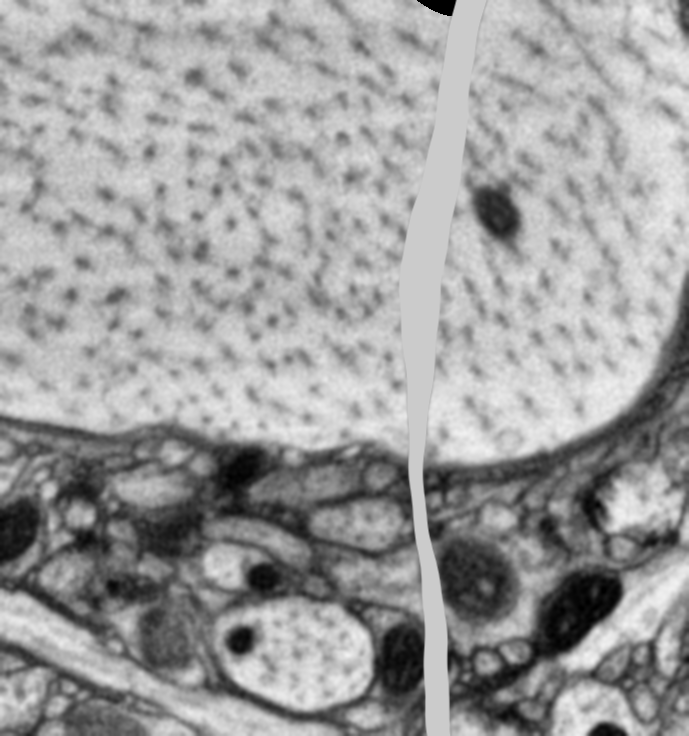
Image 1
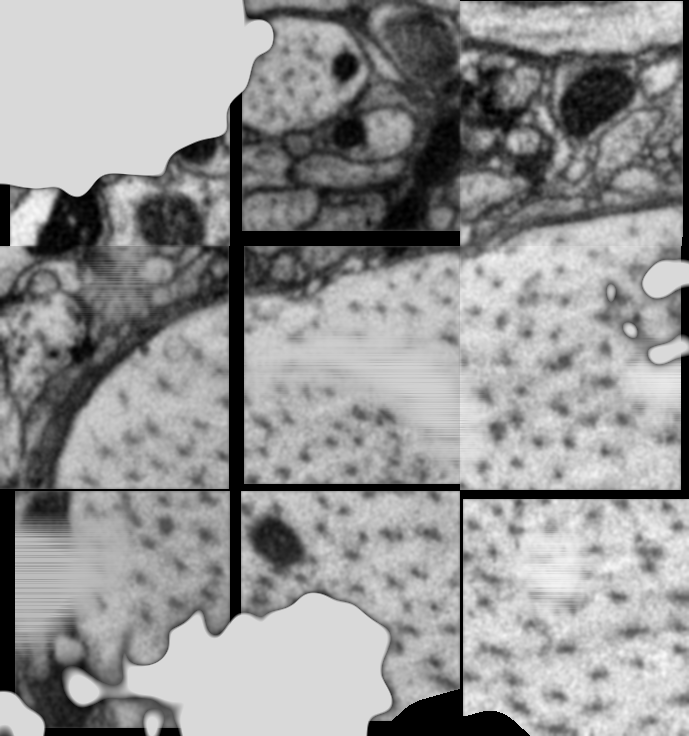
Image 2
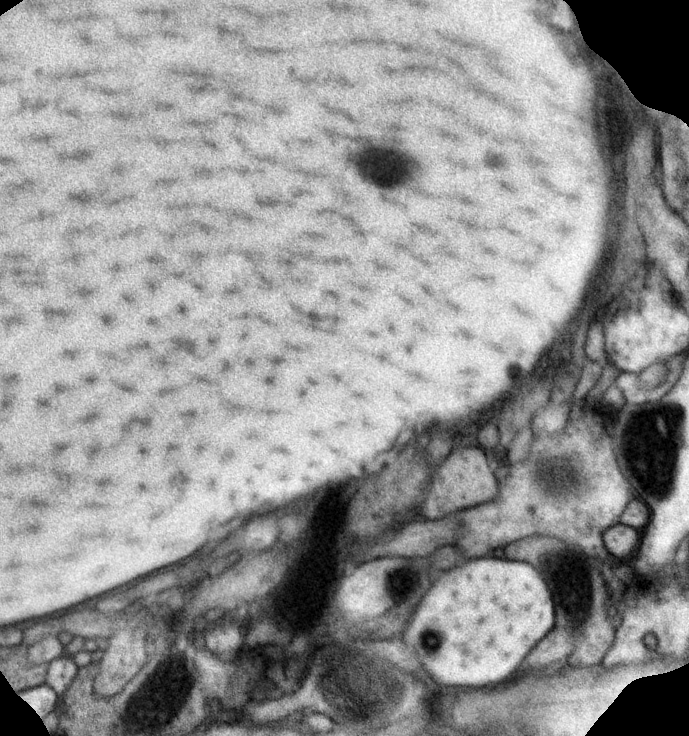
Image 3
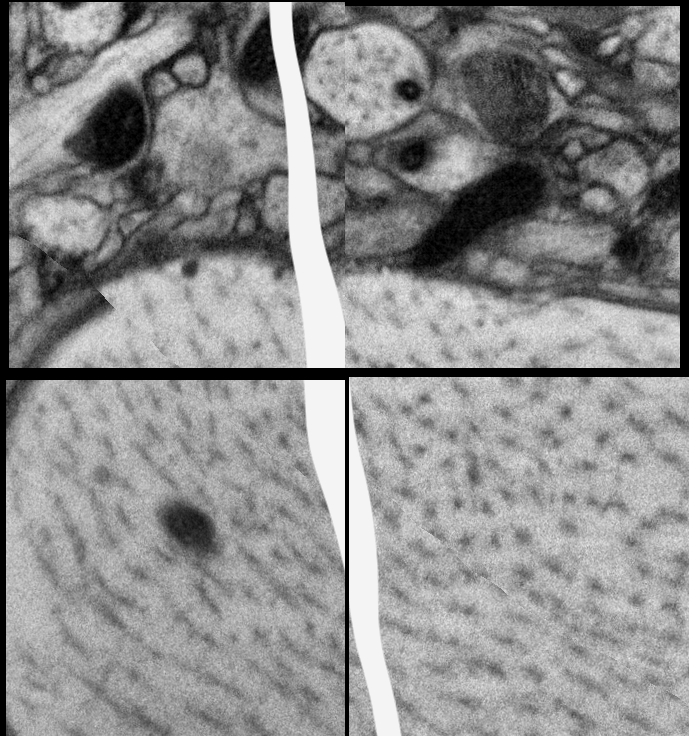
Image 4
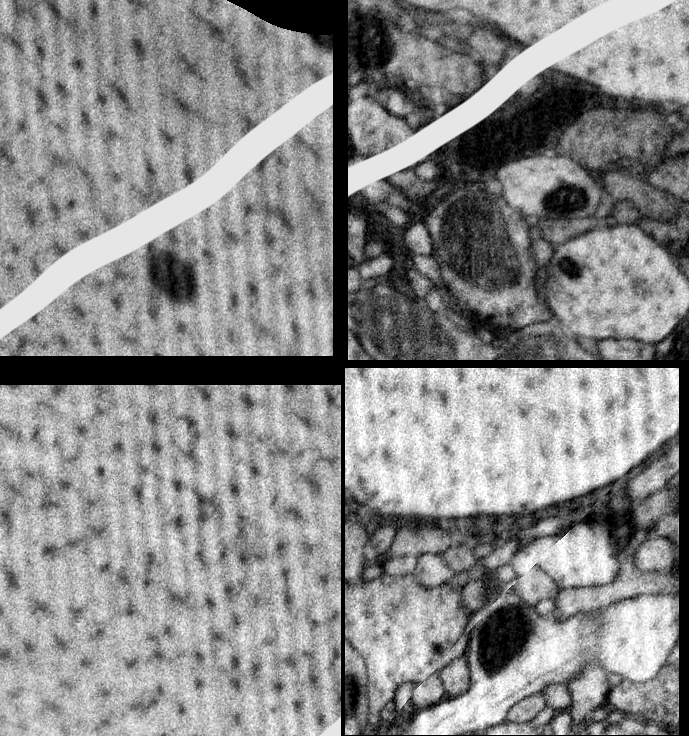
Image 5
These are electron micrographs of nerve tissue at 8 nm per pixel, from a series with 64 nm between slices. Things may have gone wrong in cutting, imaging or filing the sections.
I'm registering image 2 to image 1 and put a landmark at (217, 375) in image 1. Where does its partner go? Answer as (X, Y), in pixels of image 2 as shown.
(457, 317)

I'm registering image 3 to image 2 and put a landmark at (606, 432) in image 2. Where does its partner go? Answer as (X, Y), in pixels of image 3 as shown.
(67, 372)

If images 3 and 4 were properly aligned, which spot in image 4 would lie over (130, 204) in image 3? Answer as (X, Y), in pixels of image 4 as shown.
(461, 637)

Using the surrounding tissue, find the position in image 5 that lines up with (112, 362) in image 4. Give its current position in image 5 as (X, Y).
(564, 442)

